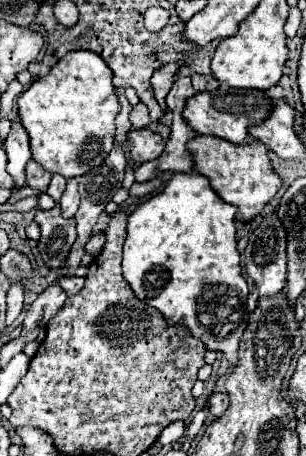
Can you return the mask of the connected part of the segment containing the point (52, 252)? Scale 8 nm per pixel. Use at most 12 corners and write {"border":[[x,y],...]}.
{"border":[[58,204],[38,210],[40,256],[62,268],[76,240],[76,220]]}

